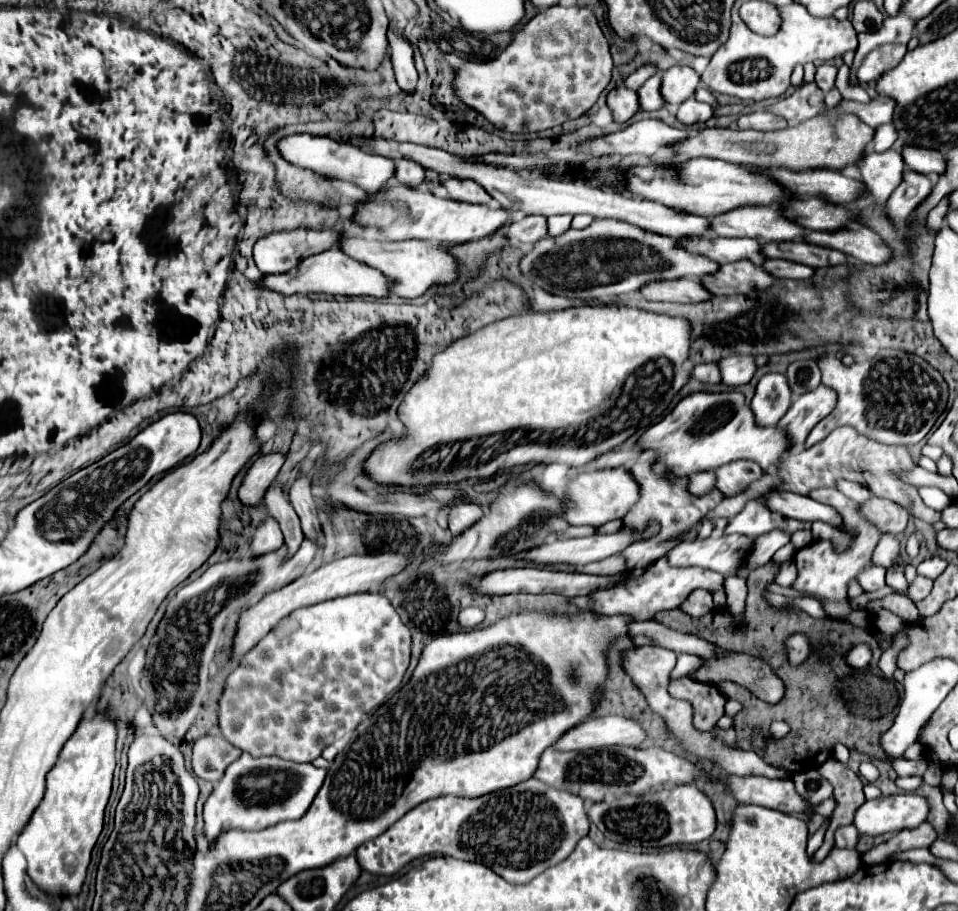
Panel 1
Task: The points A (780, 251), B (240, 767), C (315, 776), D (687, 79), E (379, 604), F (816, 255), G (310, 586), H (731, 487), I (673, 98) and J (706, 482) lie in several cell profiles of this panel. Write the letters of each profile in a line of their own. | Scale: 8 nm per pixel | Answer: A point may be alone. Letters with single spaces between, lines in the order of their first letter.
A F
B C
D I
E
G
H
J

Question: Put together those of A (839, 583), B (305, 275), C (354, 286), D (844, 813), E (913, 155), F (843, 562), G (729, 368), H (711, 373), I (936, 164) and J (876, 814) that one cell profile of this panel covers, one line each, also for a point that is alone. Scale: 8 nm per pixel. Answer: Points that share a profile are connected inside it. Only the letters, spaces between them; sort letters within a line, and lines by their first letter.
A F
B C
D
E I
G
H
J

